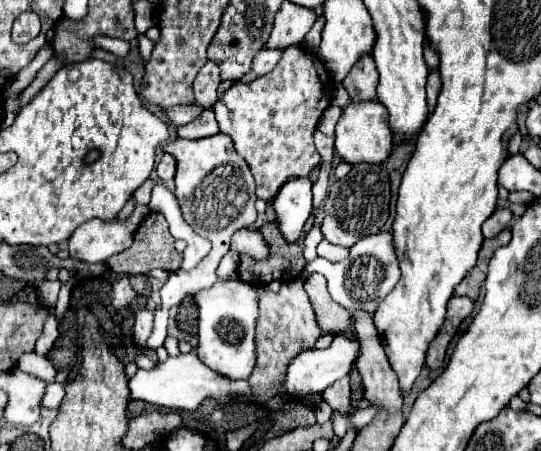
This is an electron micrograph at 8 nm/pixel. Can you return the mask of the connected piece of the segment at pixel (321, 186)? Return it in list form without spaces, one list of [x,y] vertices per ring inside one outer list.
[[[333,162],[324,163],[320,166],[319,178],[313,185],[313,210],[317,209],[328,195],[328,179]]]

